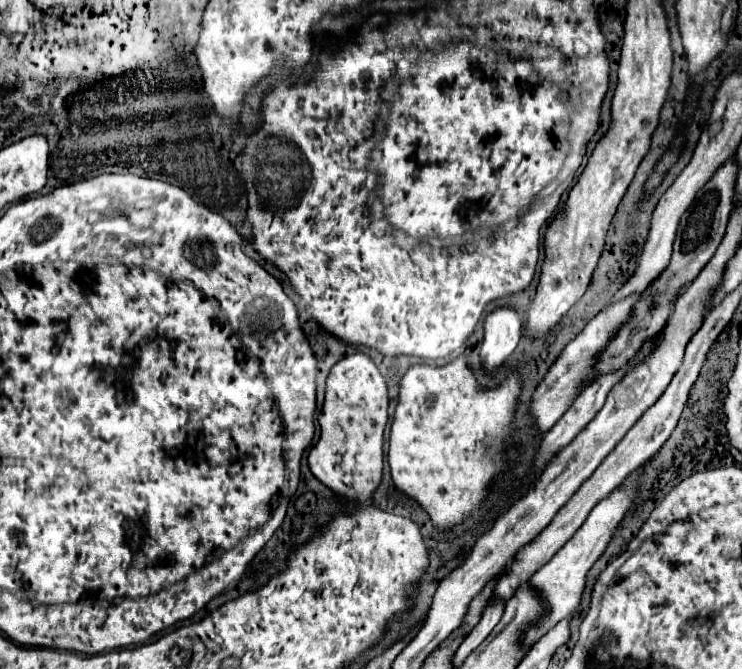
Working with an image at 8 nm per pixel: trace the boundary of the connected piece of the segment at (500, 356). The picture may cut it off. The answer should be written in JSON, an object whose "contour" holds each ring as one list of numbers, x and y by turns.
{"contour":[[501,307,487,315,483,329,485,339,481,343,481,359,489,369,493,369,515,351,521,337,521,321,517,311]]}

